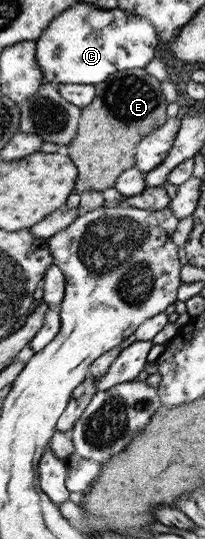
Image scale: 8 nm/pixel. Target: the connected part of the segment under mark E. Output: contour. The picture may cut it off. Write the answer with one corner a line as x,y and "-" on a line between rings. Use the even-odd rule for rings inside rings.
144,68
134,70
118,71
110,75
109,79
96,83
96,97
88,106
81,108
82,117
78,121
78,133
76,137
63,148
63,152
70,156
78,170
74,194
81,194
86,190
104,192
114,188
118,176
127,169
135,166
134,154
137,145
145,139
152,131
158,130
166,123
168,102
160,88
160,81
146,72

